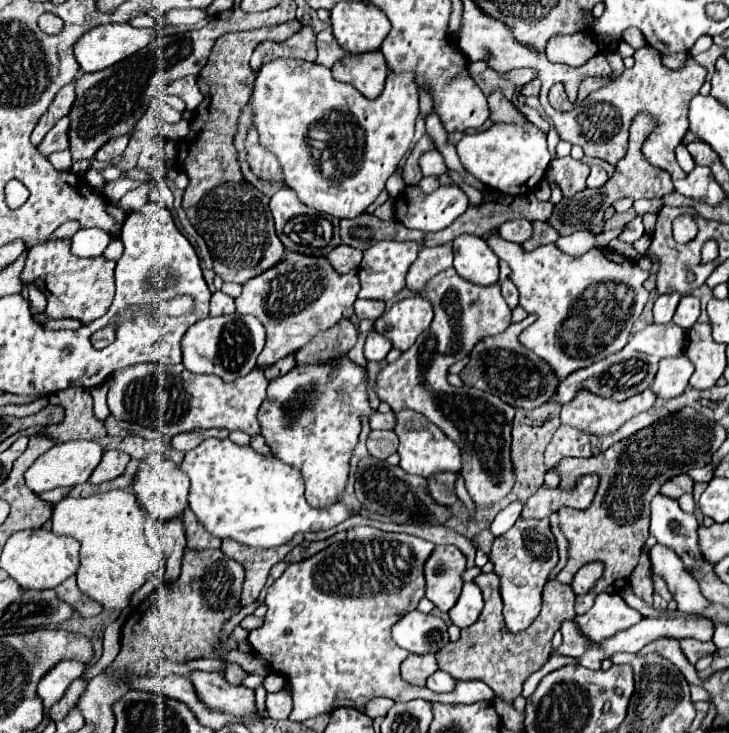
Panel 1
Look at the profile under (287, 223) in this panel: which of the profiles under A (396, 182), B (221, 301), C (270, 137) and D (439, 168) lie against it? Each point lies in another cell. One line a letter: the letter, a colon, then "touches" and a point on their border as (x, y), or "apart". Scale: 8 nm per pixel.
A: apart
B: apart
C: touches (312, 207)
D: apart

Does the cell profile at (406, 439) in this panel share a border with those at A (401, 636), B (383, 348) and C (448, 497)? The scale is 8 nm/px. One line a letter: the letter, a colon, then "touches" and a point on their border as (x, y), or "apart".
A: apart
B: apart
C: touches (441, 472)

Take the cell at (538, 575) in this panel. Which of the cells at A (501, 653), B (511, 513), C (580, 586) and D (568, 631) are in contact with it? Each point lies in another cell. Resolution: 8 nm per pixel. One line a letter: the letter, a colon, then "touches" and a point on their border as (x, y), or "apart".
A: touches (502, 606)
B: touches (508, 529)
C: apart
D: apart

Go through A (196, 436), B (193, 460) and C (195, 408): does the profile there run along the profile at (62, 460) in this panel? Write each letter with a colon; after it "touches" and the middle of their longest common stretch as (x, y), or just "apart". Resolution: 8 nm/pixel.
A: apart
B: apart
C: apart

